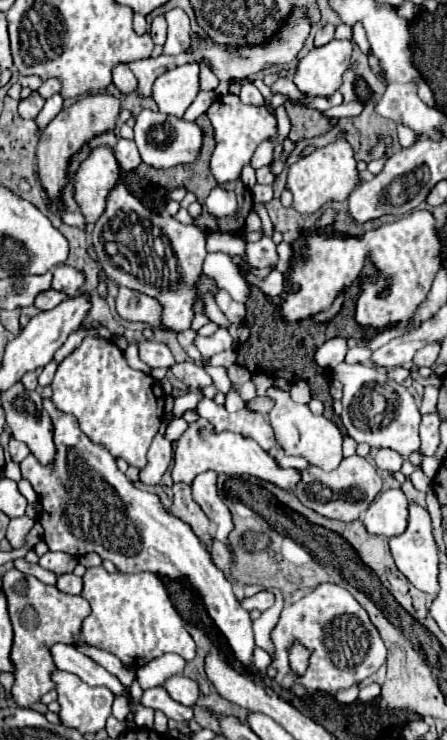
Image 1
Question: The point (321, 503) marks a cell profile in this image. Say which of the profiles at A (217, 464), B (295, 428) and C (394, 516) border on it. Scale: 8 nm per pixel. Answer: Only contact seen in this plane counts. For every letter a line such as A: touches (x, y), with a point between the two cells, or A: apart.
A: touches (297, 483)
B: touches (326, 470)
C: touches (370, 504)

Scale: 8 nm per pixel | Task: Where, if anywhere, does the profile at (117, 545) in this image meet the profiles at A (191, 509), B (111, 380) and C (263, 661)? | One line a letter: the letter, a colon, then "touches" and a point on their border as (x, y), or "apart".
A: touches (189, 526)
B: touches (81, 430)
C: touches (253, 657)

